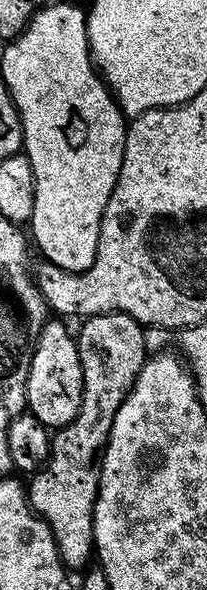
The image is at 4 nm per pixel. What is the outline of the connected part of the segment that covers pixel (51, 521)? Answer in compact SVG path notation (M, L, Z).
M99 313L81 325L84 326L80 333L78 329L75 339L82 363L82 407L78 407L78 415L70 424L52 433L50 455L31 474L26 485L28 502L52 528L60 558L72 571L83 570L89 564L87 561L93 560L94 507L100 490L104 448L108 445L110 427L114 427L114 417L134 387L134 379L138 379L138 371L142 371L146 360L145 326L139 325L130 315Z

